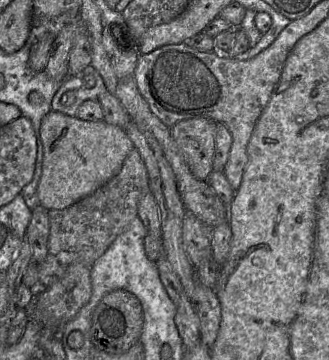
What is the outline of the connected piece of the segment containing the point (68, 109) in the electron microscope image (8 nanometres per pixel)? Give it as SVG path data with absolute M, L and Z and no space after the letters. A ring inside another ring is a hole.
M88 66L81 75L68 76L52 98L51 110L69 116L76 116L78 107L86 100L98 100L107 92L105 83L99 73ZM82 75L82 76L81 76ZM92 75L96 80L93 88L86 88L82 77Z

